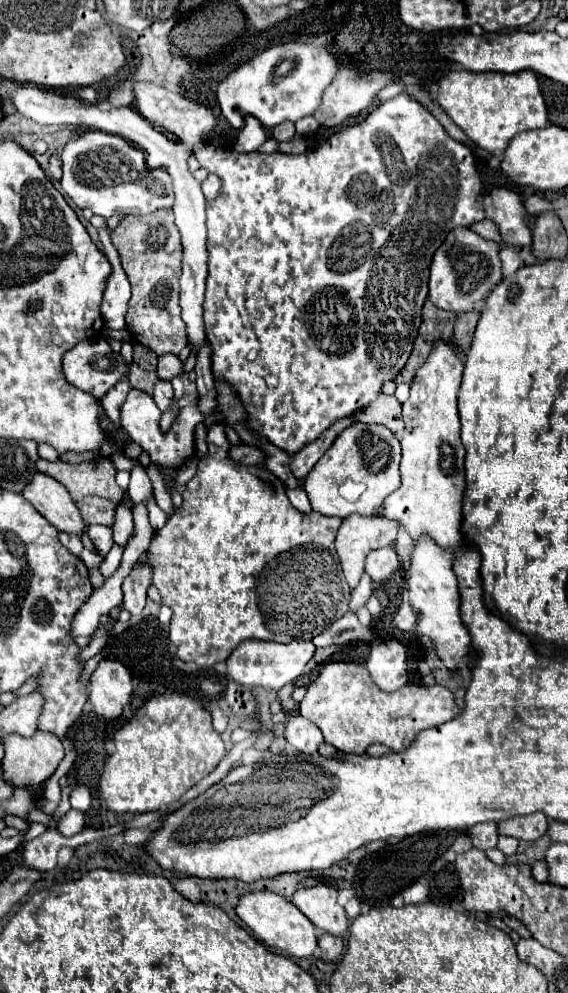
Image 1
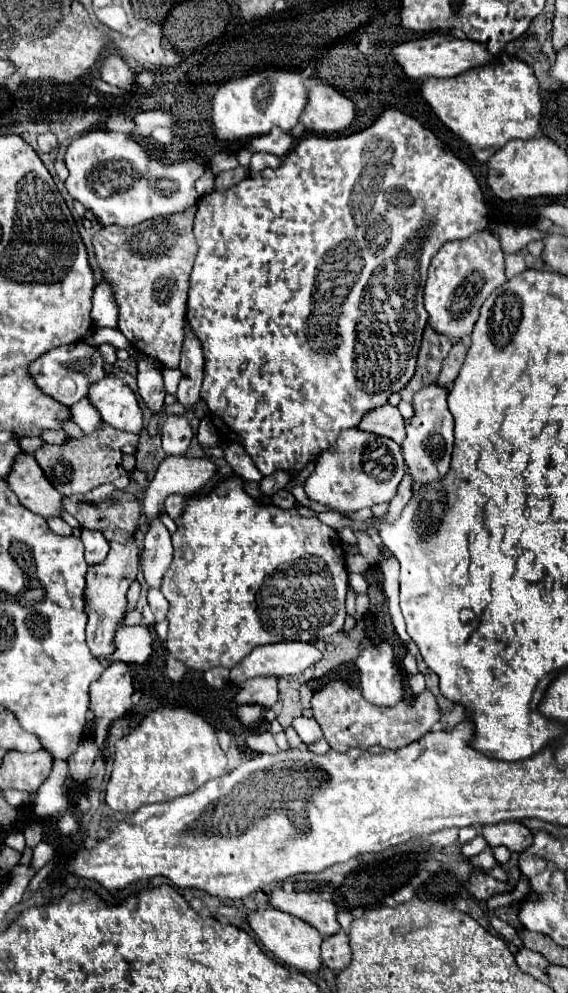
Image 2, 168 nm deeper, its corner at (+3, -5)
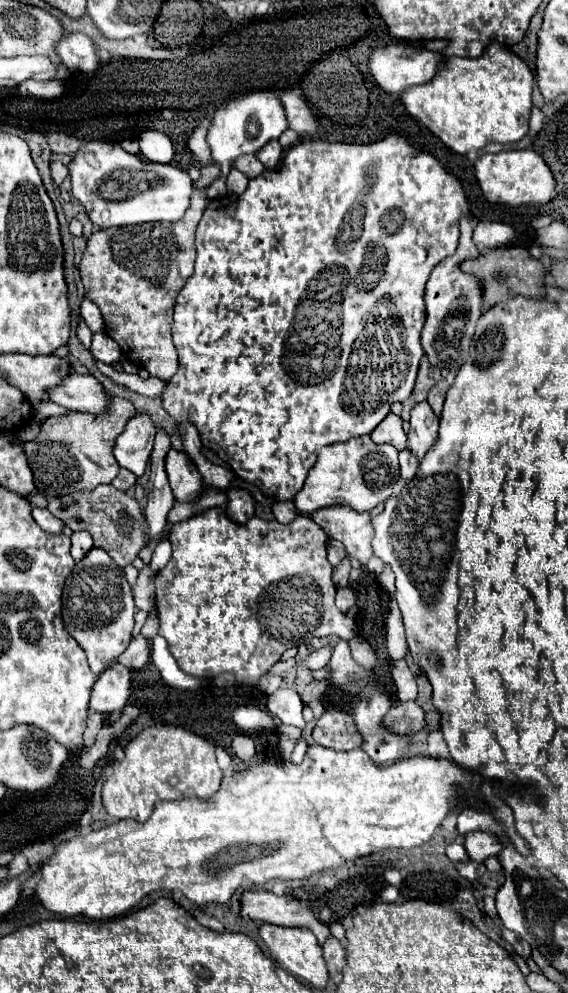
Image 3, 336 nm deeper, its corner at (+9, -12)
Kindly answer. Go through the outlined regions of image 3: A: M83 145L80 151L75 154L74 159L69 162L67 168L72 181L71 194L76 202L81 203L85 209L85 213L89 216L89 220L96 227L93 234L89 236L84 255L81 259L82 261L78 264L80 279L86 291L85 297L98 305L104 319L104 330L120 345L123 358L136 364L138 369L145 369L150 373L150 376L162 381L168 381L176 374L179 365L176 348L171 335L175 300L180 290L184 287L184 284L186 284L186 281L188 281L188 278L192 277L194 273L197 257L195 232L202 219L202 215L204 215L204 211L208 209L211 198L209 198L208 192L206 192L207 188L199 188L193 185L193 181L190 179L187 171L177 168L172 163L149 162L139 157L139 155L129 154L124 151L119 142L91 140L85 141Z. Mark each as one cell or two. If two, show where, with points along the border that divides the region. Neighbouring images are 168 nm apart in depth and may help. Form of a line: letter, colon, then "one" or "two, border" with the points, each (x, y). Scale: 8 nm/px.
A: two, border (193, 185), (190, 203), (178, 219), (96, 228)

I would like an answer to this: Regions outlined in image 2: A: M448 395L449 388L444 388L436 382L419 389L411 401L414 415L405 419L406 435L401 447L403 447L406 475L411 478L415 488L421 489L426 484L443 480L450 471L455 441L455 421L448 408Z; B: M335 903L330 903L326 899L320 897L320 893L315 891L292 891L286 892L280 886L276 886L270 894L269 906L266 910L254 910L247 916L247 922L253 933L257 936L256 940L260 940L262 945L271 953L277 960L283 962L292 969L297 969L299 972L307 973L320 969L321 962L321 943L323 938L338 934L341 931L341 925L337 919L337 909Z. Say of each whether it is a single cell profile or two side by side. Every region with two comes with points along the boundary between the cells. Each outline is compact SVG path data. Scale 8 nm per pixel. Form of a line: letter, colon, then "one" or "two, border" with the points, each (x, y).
A: one
B: two, border (269, 906), (279, 908), (305, 920), (322, 938)

